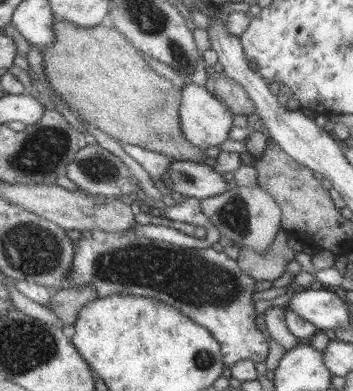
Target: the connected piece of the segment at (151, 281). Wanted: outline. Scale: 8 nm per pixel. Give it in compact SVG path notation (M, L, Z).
M135 210L134 215L135 224L126 230L81 230L80 237L71 240L74 258L62 288L91 286L98 298L114 293L155 298L206 328L219 344L221 361L226 371L238 360L264 362L269 345L264 335L256 328L256 312L250 299L250 295L255 292L255 280L238 268L236 260L231 260L223 252L217 252L212 247L186 248L148 237L139 237L135 233L136 224L155 224L173 228L194 238L204 238L203 228L168 220L168 217L160 213Z

